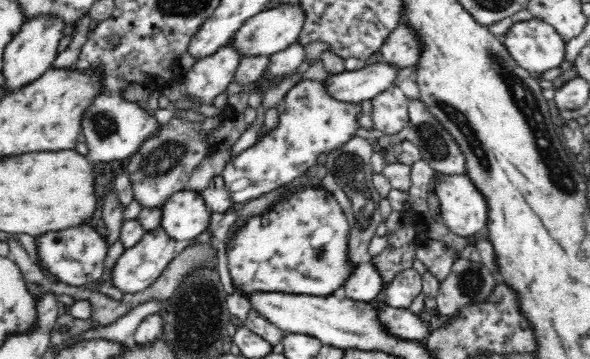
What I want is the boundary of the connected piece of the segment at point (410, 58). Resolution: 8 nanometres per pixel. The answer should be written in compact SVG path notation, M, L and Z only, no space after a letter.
M399 25L380 47L380 63L386 63L398 70L415 66L422 45L418 43L418 37L412 35L412 29L406 25Z

